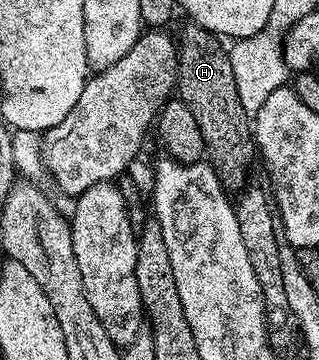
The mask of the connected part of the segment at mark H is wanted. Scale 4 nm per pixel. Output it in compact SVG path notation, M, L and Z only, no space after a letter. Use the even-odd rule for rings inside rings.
M195 23L178 34L177 77L175 92L179 100L194 111L198 131L202 131L205 156L215 167L222 187L230 195L236 195L248 183L248 167L256 159L253 138L253 122L238 99L238 83L234 83L234 67L230 67L229 50L217 34Z

